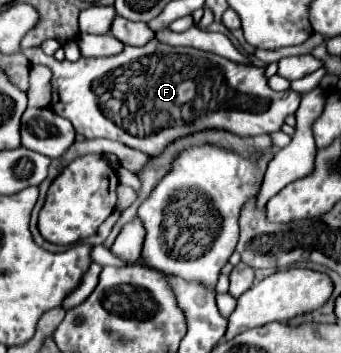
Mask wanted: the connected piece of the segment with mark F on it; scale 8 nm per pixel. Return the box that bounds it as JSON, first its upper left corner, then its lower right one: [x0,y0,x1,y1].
[22,39,302,157]

